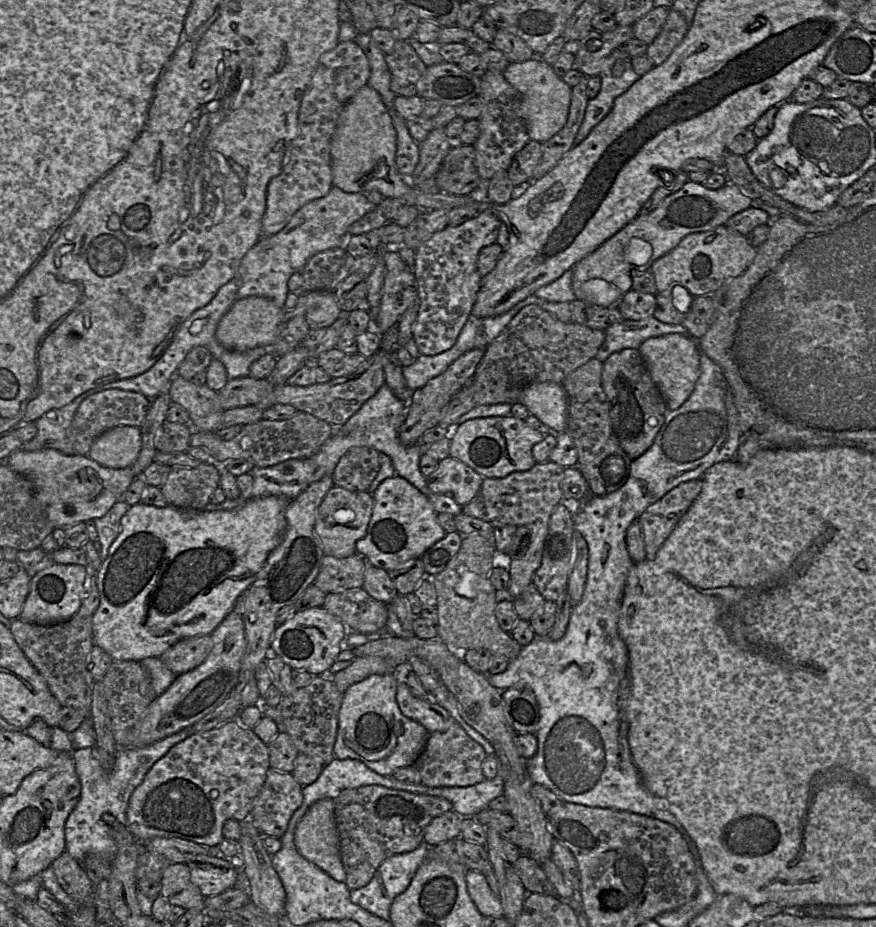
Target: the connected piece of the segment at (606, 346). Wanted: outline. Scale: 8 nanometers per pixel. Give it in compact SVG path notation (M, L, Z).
M652 315L641 320L623 320L610 325L605 330L605 339L595 358L604 362L612 353L626 348L638 349L648 338L670 333L679 333L684 337L695 339L680 324L666 324Z

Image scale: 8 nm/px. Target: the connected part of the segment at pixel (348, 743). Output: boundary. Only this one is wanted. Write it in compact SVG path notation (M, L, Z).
M374 674L347 688L344 692L334 756L356 759L382 776L391 776L402 767L414 765L424 750L430 732L401 712L396 692L399 684L394 674Z

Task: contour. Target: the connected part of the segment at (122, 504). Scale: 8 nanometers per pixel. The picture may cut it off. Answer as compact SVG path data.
M119 500L104 516L94 520L98 540L101 543L100 558L102 562L107 558L112 543L118 537L121 520L131 506L123 500Z

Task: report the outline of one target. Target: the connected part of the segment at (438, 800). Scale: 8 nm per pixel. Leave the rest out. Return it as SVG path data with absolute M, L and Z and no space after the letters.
M381 785L345 789L333 800L341 860L346 872L345 883L350 891L367 885L387 858L419 847L424 841L425 830L430 822L453 809L452 803L445 798L395 790Z

